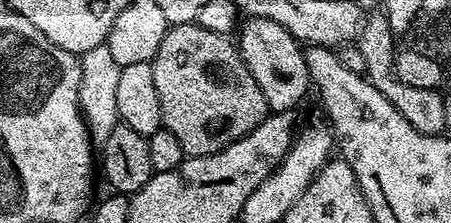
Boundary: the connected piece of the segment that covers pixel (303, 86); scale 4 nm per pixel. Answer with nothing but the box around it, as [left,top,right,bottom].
[239,18,311,112]

